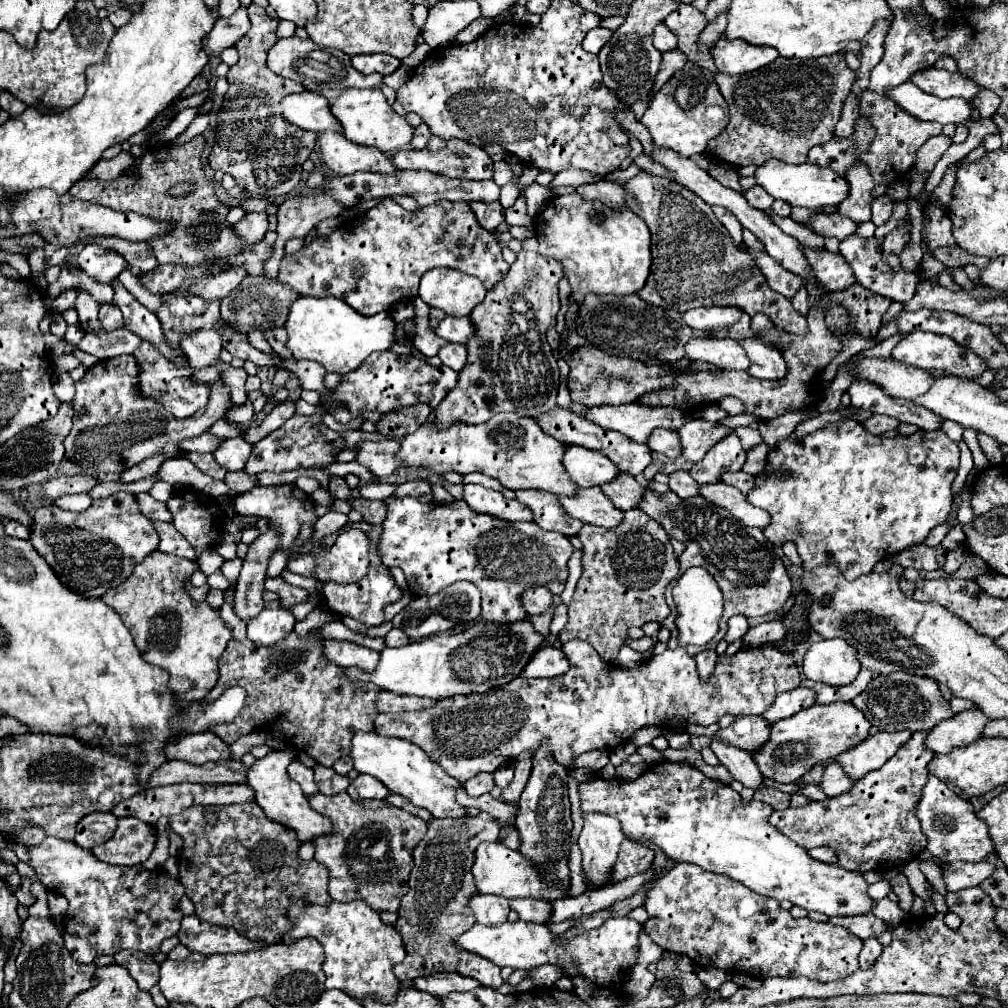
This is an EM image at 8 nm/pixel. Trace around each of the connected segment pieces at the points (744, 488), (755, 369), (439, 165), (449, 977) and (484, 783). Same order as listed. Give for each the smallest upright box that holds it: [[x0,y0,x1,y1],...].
[[722,470,754,494],[738,336,786,380],[392,134,494,180],[412,974,481,996],[464,774,494,796]]

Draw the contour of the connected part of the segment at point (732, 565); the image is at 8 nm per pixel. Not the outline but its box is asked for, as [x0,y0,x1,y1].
[638,488,790,648]

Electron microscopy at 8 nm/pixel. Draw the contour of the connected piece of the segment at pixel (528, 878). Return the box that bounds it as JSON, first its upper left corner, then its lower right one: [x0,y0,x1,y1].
[472,842,568,900]

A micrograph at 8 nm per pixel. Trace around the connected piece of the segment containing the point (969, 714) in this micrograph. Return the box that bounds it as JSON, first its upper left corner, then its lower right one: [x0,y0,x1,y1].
[926,706,990,754]

